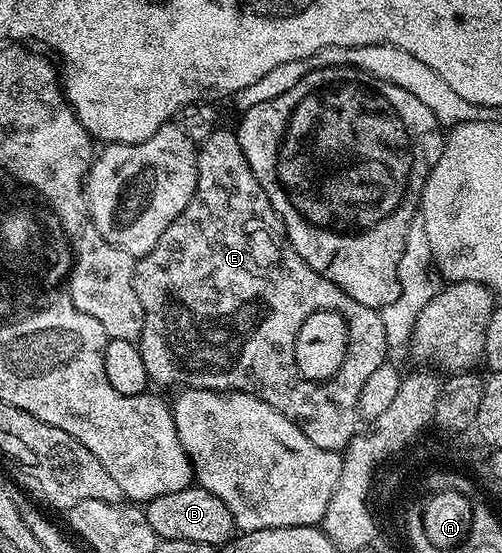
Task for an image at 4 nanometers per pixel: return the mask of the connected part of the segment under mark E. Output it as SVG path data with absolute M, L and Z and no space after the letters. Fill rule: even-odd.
M215 129L211 132L211 136L207 136L207 140L203 140L199 144L197 187L191 196L191 204L187 204L187 208L183 208L183 212L173 221L171 228L167 228L167 232L163 232L163 236L159 236L159 244L155 244L155 248L151 248L151 252L147 252L133 263L135 296L139 296L139 304L143 304L143 332L139 339L143 364L147 364L150 383L156 385L158 382L161 386L177 386L176 388L186 390L223 390L234 394L255 396L259 400L271 404L271 408L275 408L275 412L283 412L283 416L287 416L287 420L291 420L291 424L295 424L299 428L299 432L303 432L303 436L307 436L307 440L311 440L311 444L315 444L318 448L341 452L359 432L357 409L359 408L359 392L363 392L363 384L367 384L367 379L375 373L375 368L382 366L391 354L391 347L387 344L387 332L383 332L381 311L367 308L365 302L351 300L351 296L347 292L343 292L343 288L339 288L335 284L331 284L331 280L319 276L317 270L312 270L309 263L301 259L293 245L290 244L289 237L285 235L283 220L275 212L271 200L267 200L267 192L263 192L259 180L255 180L255 172L251 172L251 168L247 164L247 156L243 156L243 150L244 148L239 144L237 135L232 129ZM320 310L333 310L335 313L341 314L346 322L349 343L345 359L338 371L324 382L313 382L305 379L297 367L296 336L299 335L303 322L312 313Z

